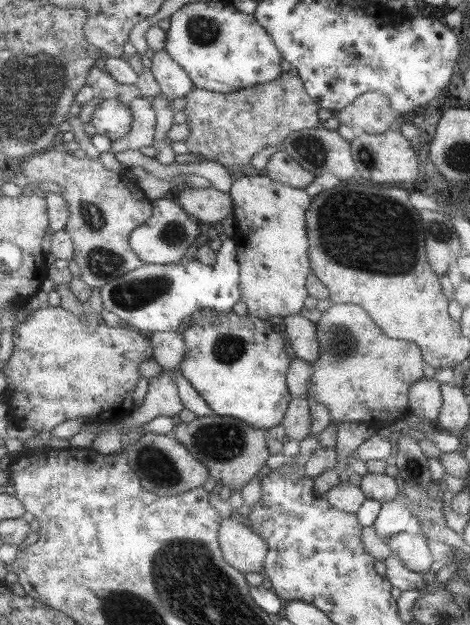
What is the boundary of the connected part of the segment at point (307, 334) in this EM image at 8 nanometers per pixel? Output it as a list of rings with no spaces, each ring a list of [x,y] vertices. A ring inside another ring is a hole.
[[[301,314],[284,318],[283,331],[291,342],[294,356],[314,363],[320,360],[321,345],[317,334],[317,325]]]

